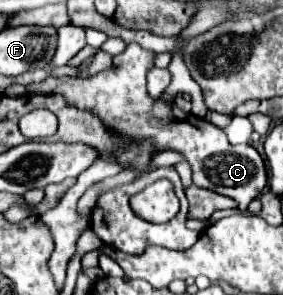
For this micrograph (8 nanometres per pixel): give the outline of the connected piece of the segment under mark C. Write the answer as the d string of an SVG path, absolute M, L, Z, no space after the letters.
M128 43L126 51L112 59L112 67L94 77L50 77L44 83L28 85L28 91L44 95L62 93L72 105L96 111L96 115L100 115L112 131L120 131L120 135L132 135L132 139L156 139L158 151L180 151L192 167L194 185L226 195L238 203L240 211L246 211L248 203L266 187L266 169L258 151L252 145L230 145L220 127L192 113L184 113L174 101L162 101L160 97L152 99L146 89L146 75L150 69L154 69L154 53L138 43Z

